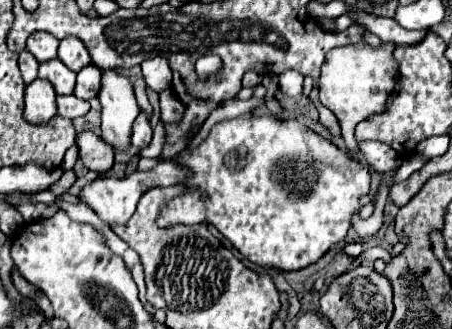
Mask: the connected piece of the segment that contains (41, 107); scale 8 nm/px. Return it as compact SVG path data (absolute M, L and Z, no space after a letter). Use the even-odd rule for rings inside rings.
M34 79L30 85L26 85L24 101L24 119L28 123L46 123L56 115L56 93L46 79Z

